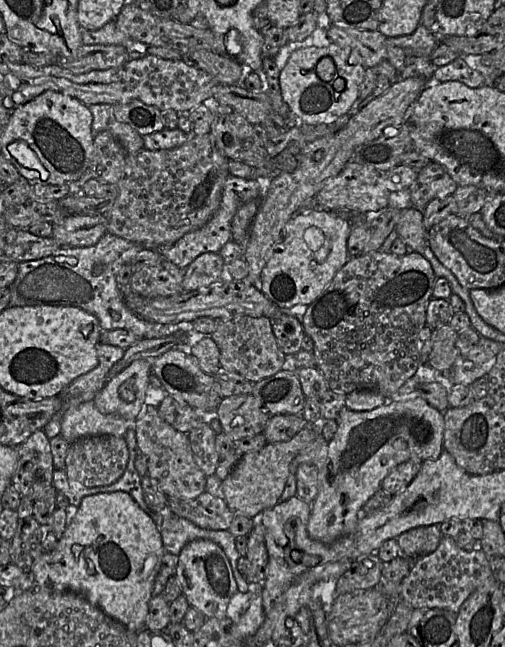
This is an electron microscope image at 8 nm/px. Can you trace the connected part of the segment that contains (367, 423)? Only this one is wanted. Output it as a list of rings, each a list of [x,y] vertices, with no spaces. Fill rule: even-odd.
[[[416,397],[414,399],[409,399],[405,401],[392,401],[390,399],[387,402],[374,408],[370,411],[352,411],[346,407],[343,407],[336,419],[338,424],[338,429],[334,437],[328,442],[328,451],[326,457],[320,464],[314,464],[318,468],[319,476],[319,491],[318,494],[311,505],[311,514],[307,525],[307,532],[309,536],[317,541],[325,544],[332,544],[343,536],[351,534],[357,527],[359,520],[362,518],[364,513],[363,506],[380,488],[382,488],[383,479],[389,474],[389,472],[398,464],[403,463],[412,458],[418,458],[422,461],[426,459],[437,459],[443,448],[443,435],[444,435],[444,415],[443,412],[432,407],[424,398]]]

